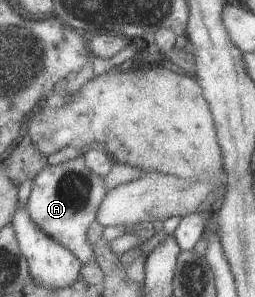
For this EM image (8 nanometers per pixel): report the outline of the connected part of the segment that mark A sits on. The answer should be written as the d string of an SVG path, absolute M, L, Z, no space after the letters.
M80 150L71 161L48 165L47 169L42 169L32 180L29 197L24 206L33 225L66 247L82 264L95 263L92 244L87 241L86 231L89 224L96 219L95 212L106 192L103 177L93 173L85 165Z

